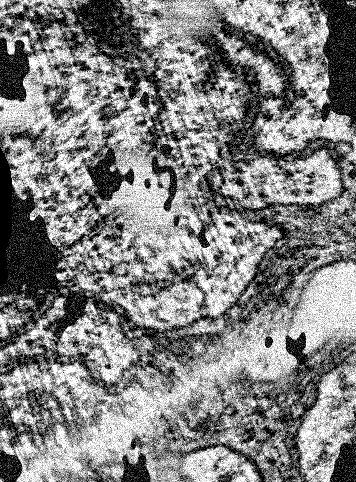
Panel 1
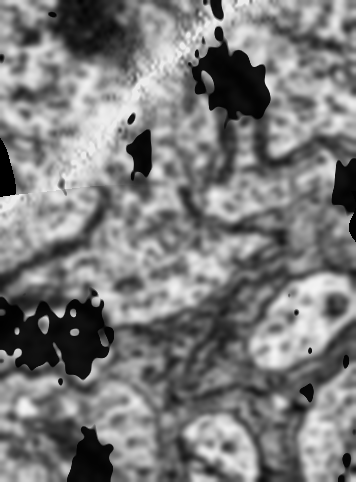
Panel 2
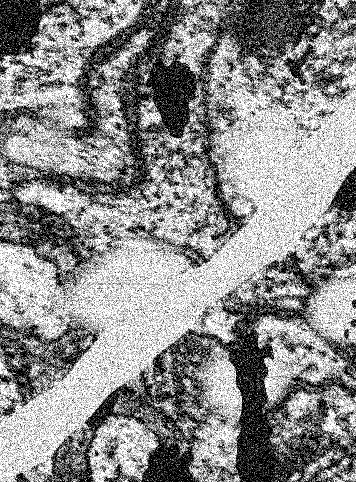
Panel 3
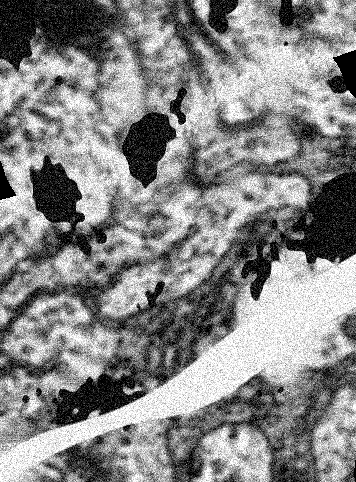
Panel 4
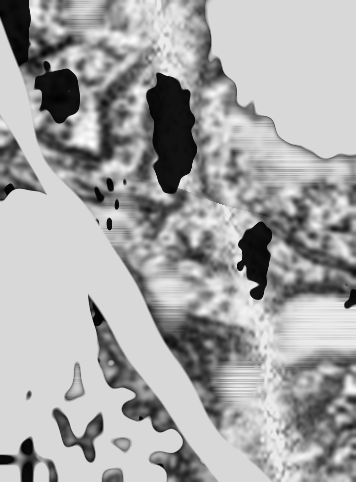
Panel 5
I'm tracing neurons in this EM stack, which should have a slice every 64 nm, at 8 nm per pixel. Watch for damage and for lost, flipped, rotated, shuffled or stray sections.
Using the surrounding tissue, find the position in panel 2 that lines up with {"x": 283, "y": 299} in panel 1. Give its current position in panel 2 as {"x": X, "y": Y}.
{"x": 253, "y": 309}

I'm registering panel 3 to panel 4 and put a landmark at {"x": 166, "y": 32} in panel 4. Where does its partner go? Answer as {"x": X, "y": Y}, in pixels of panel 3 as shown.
{"x": 177, "y": 31}

